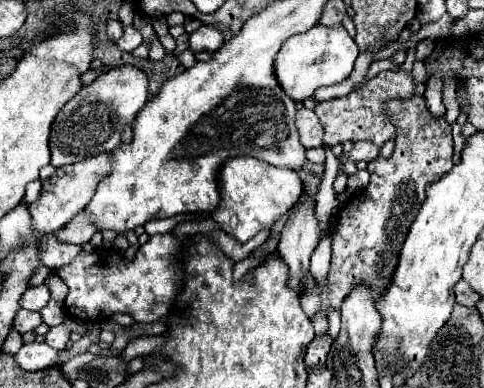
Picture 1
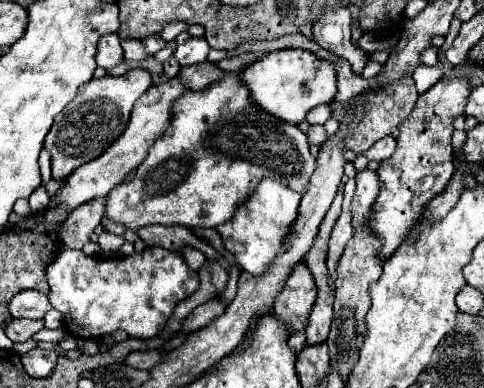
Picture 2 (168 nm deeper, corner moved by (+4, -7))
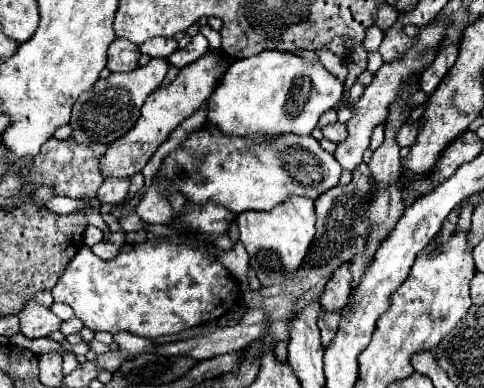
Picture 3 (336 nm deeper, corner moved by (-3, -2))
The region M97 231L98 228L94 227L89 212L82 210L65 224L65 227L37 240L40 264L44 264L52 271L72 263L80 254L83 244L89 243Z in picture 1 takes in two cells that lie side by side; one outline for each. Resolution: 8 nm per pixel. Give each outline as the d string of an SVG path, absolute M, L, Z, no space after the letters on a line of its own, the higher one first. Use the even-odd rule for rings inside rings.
M84 209L76 214L68 224L65 224L65 227L55 231L54 235L60 242L83 246L90 242L93 234L97 231L98 228L94 227L89 212Z
M54 234L41 236L37 243L39 243L40 264L44 264L51 271L72 263L82 249L79 245L60 242Z

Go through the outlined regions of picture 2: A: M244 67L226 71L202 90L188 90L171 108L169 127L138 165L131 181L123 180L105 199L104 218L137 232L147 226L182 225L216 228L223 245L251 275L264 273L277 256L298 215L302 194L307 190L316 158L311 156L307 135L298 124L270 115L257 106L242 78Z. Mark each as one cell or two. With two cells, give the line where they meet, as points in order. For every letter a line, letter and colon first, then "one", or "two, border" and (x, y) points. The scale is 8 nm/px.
A: two, border (300, 195), (281, 181), (269, 176), (264, 177), (234, 209), (232, 214), (216, 228)

